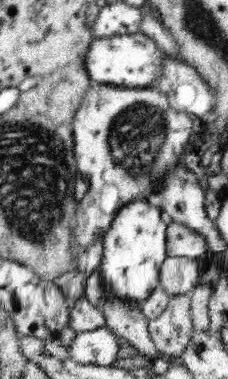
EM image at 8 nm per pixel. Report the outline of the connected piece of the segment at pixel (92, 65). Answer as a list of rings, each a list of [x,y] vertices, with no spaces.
[[[138,32],[93,39],[90,50],[83,58],[93,83],[124,88],[151,88],[156,87],[160,80],[165,54],[152,38]]]

